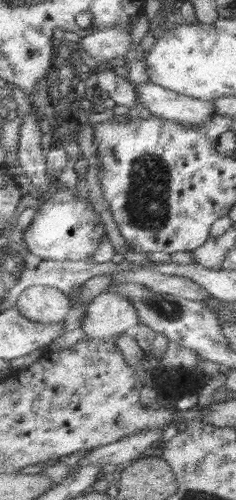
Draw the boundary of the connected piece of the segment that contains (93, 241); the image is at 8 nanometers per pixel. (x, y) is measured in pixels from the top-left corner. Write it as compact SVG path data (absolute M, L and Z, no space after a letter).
M58 184L54 187L54 196L43 202L24 233L26 247L44 260L76 262L91 259L105 237L101 217L93 211L91 203L75 195L73 190L63 190Z

